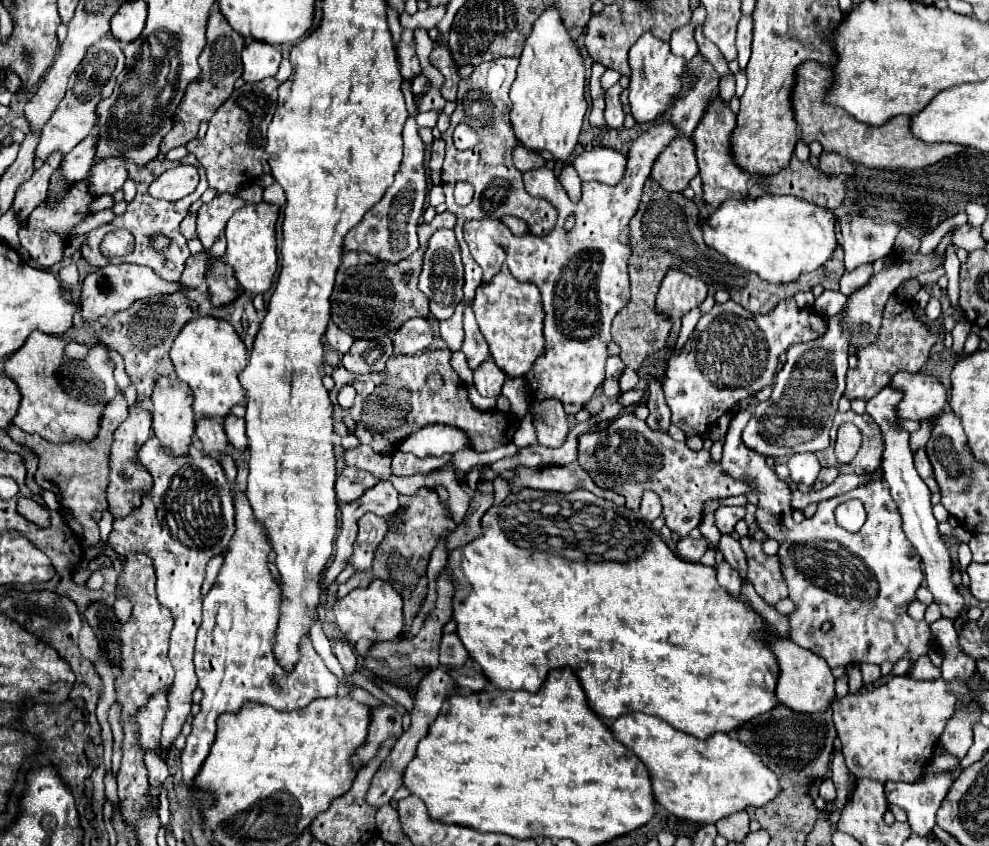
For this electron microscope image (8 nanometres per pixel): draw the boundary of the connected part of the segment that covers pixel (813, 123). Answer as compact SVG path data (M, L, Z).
M806 61L796 73L796 85L792 93L792 107L796 113L798 127L802 131L802 141L818 141L826 151L836 151L854 163L874 167L874 169L922 169L938 163L944 157L962 153L966 147L956 143L924 143L910 133L910 115L898 115L882 127L856 121L842 107L826 103L826 93L834 79L830 67L822 67L816 61Z

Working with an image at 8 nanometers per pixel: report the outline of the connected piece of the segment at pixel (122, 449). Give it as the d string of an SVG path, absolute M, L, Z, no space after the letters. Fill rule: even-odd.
M136 403L134 407L130 407L128 419L118 427L118 431L114 435L112 455L110 455L110 477L108 477L110 483L106 489L108 509L114 515L114 519L124 517L130 511L134 511L136 507L140 507L142 497L152 489L152 477L150 477L148 469L138 459L138 449L150 439L150 429L152 429L150 423L152 423L152 415L142 411L140 403Z

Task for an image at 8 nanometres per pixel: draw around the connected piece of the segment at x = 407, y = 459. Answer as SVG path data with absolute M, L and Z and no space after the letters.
M396 451L392 455L392 473L394 475L426 475L438 467L442 467L446 461L450 461L452 455L442 455L442 457L414 457L402 451Z

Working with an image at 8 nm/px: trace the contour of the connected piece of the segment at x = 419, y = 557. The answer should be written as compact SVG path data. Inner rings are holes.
M432 489L418 491L416 495L400 495L400 505L406 505L404 513L404 525L402 529L390 529L384 541L378 545L374 551L374 561L372 561L372 575L374 579L382 579L392 583L396 591L400 591L404 599L404 629L398 635L398 639L404 639L410 633L412 619L418 615L426 595L428 595L428 579L426 579L426 567L432 555L432 549L436 547L438 539L446 531L454 531L456 523L450 519L448 509L440 503L438 493Z

